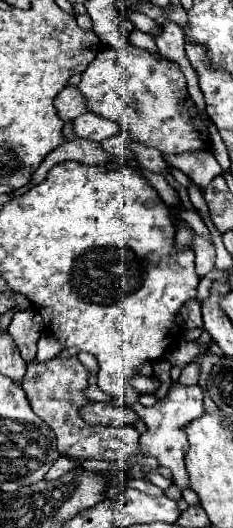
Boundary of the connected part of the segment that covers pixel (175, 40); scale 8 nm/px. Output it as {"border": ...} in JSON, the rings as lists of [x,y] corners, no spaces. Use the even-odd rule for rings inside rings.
{"border":[[[169,18],[167,20],[161,20],[163,26],[163,34],[159,34],[155,40],[157,40],[157,48],[159,52],[171,60],[171,62],[177,62],[179,68],[183,70],[185,78],[187,78],[187,90],[189,90],[189,96],[193,98],[197,110],[201,114],[205,114],[205,100],[203,100],[203,94],[199,90],[199,84],[197,84],[197,76],[195,76],[195,70],[191,66],[191,62],[187,60],[185,56],[185,38],[183,38],[183,30],[171,22]]]}

